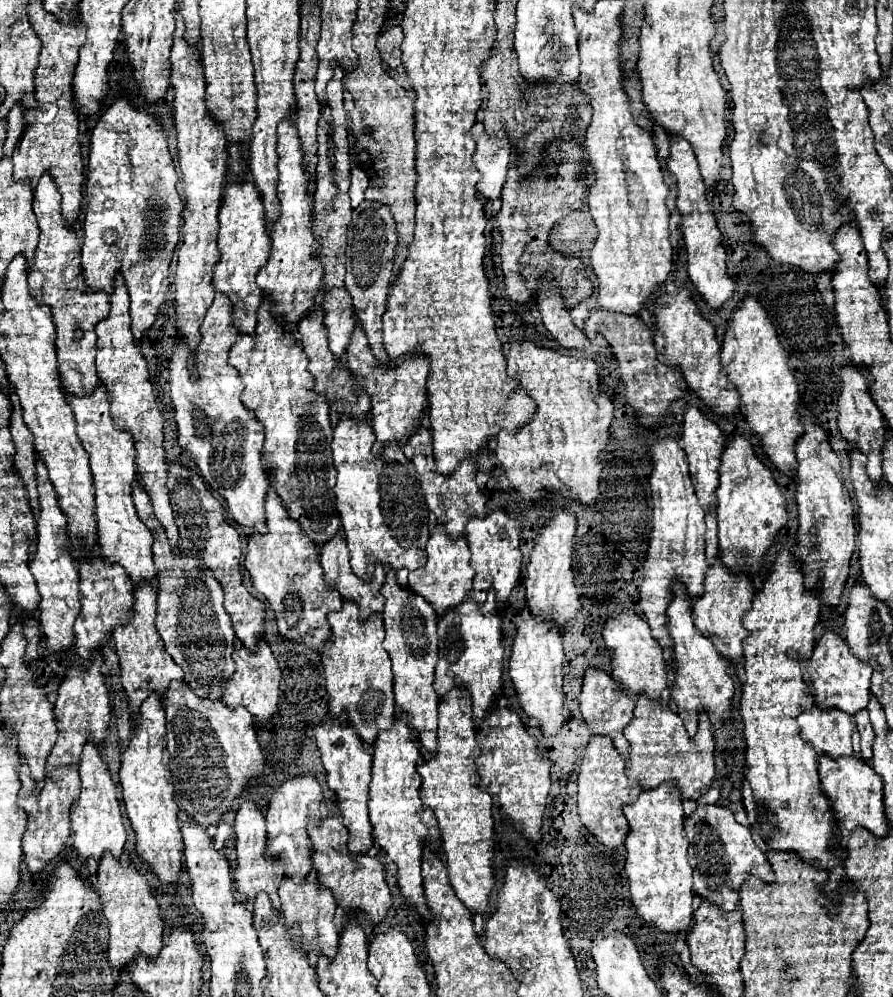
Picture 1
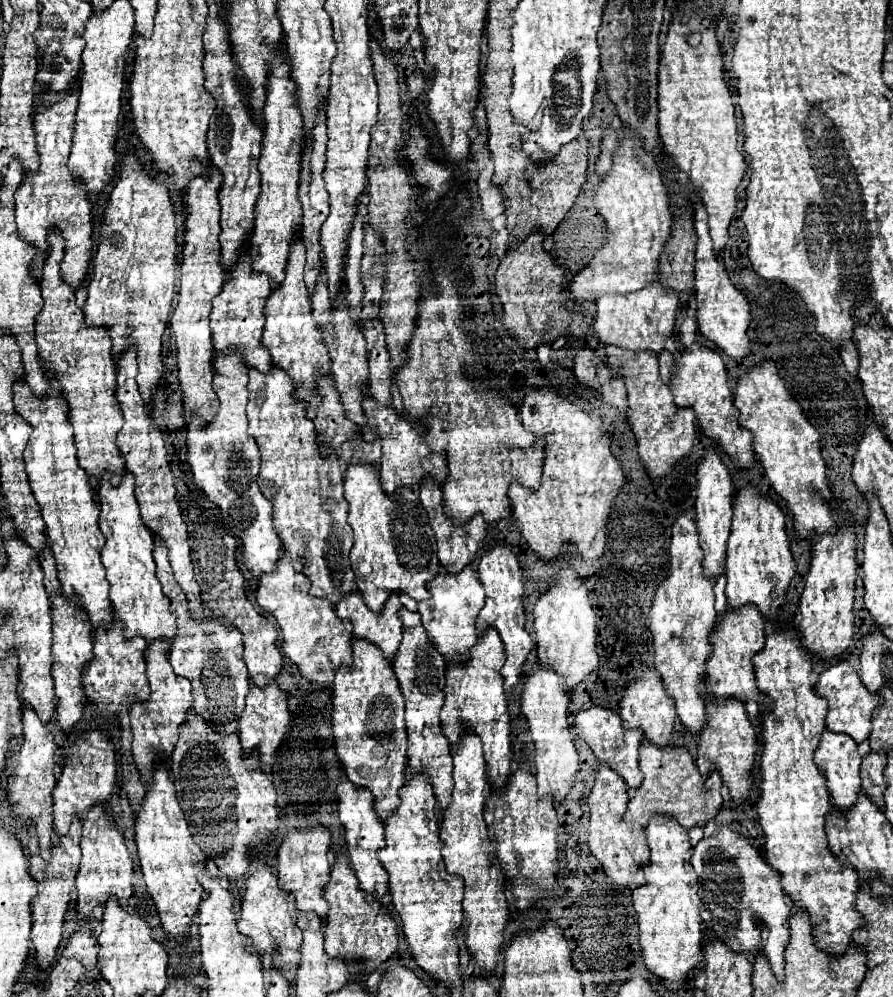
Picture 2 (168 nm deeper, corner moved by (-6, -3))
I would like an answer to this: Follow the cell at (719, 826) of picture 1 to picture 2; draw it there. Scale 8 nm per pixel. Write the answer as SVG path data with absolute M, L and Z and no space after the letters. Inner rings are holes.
M719 826L711 838L693 848L691 864L699 876L701 918L715 938L725 940L731 950L745 952L749 960L761 952L767 956L773 974L783 980L783 950L789 942L787 918L791 914L779 874L751 846L751 842L729 826Z

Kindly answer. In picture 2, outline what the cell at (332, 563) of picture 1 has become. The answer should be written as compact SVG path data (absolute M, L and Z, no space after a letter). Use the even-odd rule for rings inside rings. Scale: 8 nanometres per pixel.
M353 590L343 596L343 600L339 600L335 612L339 618L351 620L355 636L367 638L369 642L377 644L385 652L385 656L393 660L395 648L401 640L401 620L397 616L399 608L399 594L393 592L379 614L371 612L363 600L363 594L359 590Z

